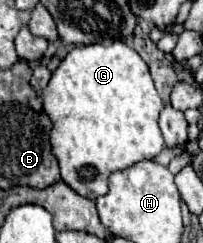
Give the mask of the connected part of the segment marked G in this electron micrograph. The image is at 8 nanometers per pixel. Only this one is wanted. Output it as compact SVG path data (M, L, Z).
M116 40L108 46L88 44L70 50L60 66L54 70L40 98L44 104L44 112L52 122L50 146L52 154L60 162L62 180L84 198L96 200L98 196L104 196L108 192L108 176L112 172L124 170L146 158L154 158L164 148L162 132L158 126L158 114L164 104L154 88L146 62L122 40Z

